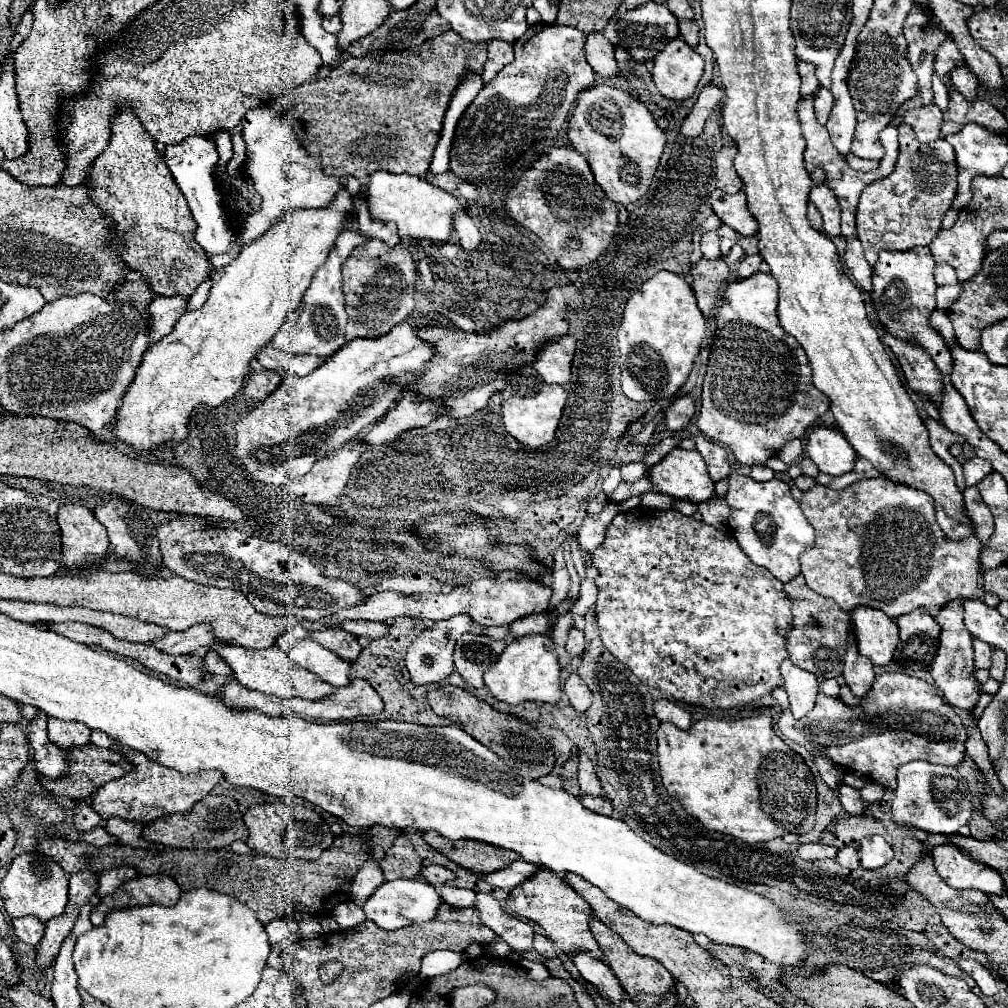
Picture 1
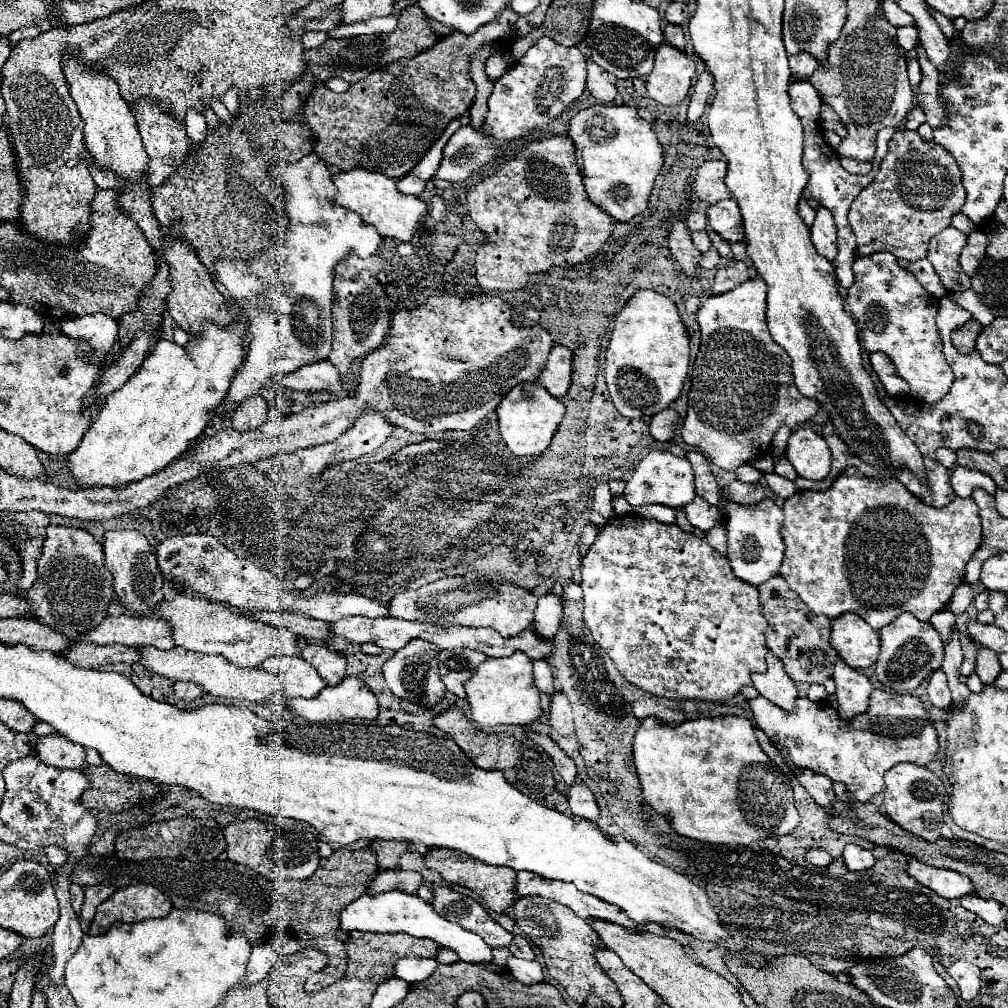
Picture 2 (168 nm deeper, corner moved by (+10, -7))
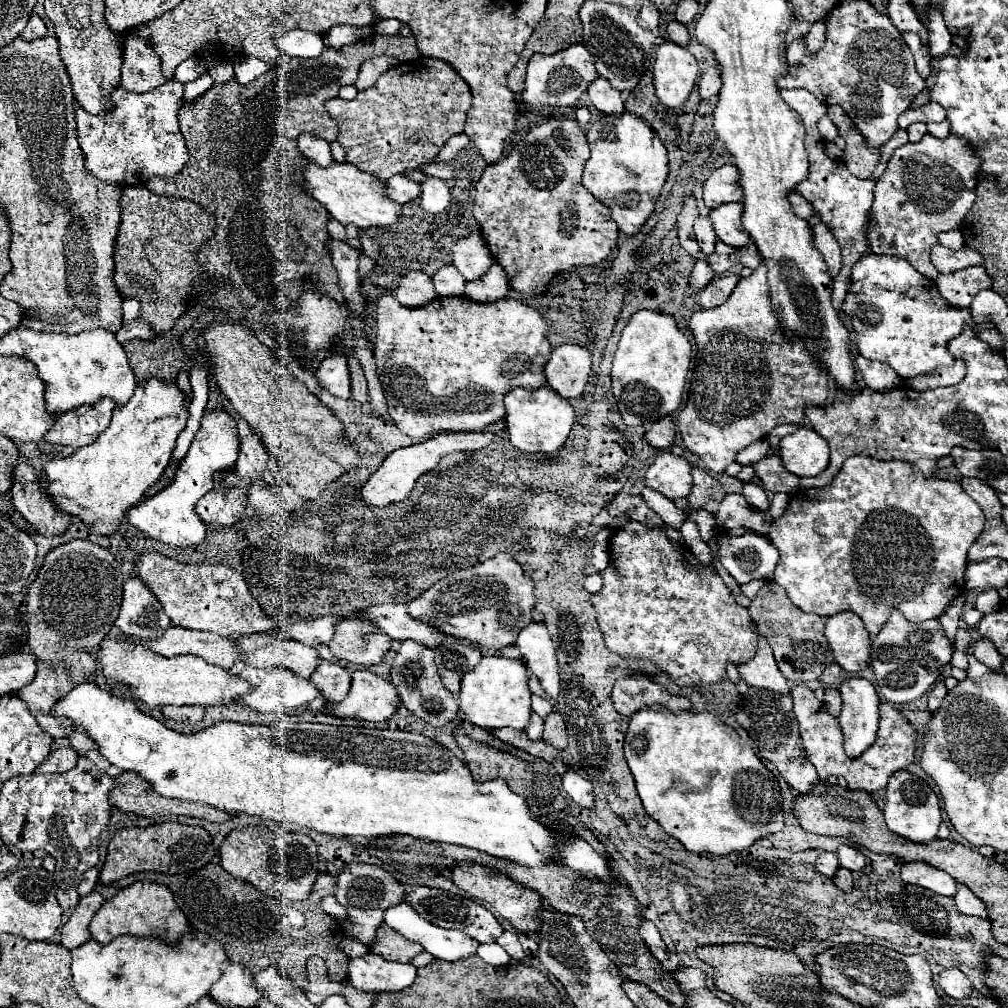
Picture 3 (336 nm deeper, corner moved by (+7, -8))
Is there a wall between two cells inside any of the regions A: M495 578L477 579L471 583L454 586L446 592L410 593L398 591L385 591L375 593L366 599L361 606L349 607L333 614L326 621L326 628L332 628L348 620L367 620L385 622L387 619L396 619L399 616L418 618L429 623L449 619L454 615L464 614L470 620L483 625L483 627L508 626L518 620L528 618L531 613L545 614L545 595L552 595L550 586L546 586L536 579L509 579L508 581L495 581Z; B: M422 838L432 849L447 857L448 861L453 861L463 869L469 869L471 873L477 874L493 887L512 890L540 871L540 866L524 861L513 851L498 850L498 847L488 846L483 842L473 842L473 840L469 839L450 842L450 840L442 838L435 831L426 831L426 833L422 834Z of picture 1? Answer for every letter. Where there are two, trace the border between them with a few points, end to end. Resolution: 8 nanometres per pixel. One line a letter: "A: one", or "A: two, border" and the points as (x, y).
A: one
B: two, border (520, 858), (517, 858), (503, 869), (495, 870), (491, 873), (477, 874)

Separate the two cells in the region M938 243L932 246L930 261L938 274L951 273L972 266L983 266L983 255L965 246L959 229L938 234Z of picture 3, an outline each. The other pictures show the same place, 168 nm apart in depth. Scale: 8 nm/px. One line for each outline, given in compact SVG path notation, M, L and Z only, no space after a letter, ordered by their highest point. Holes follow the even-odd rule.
M959 229L941 232L941 234L938 234L938 240L943 247L948 247L950 250L962 249L965 246L964 238Z
M939 242L932 246L930 261L938 274L951 273L972 266L983 266L983 255L967 246L958 250L950 250Z

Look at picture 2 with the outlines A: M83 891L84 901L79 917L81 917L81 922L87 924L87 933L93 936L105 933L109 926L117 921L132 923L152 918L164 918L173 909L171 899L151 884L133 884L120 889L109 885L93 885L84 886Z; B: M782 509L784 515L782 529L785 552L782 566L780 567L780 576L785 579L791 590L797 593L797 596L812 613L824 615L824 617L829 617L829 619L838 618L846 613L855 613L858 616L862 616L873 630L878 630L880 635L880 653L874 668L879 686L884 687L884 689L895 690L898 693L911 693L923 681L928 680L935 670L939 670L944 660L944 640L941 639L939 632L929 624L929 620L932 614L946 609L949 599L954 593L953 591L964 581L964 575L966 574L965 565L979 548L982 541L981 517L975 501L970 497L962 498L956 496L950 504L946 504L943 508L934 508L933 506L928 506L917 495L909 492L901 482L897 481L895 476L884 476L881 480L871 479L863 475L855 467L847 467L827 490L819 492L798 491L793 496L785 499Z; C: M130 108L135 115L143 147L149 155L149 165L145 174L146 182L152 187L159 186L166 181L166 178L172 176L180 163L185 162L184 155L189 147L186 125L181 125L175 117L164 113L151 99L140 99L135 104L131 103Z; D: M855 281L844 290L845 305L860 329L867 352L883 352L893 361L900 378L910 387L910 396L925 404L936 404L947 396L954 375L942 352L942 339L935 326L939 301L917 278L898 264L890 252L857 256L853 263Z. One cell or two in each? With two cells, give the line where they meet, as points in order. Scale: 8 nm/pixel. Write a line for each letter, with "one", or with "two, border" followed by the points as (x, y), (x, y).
A: two, border (116, 889), (95, 909), (94, 915), (87, 924)
B: two, border (928, 622), (921, 621), (912, 613), (903, 611), (878, 630)
C: one
D: one

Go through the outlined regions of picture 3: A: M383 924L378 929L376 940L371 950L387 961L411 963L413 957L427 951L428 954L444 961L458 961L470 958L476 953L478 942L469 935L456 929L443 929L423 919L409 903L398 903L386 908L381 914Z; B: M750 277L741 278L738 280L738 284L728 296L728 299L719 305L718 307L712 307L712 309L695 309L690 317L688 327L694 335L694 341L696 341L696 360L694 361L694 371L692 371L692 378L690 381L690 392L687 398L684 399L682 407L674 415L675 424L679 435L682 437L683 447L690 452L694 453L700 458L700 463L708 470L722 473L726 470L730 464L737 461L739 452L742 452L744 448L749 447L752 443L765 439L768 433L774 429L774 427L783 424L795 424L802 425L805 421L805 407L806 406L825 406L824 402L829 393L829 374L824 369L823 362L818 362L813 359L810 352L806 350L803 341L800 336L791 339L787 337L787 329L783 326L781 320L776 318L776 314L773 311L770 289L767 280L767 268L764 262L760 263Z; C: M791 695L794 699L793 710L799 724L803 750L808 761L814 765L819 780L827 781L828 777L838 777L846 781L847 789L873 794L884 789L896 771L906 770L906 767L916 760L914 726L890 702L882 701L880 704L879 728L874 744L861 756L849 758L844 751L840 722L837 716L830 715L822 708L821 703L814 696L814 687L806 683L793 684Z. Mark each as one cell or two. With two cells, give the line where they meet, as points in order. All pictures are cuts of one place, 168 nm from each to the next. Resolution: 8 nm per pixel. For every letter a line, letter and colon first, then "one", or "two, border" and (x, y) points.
A: two, border (384, 923), (404, 937), (416, 942), (424, 950)
B: one
C: one

